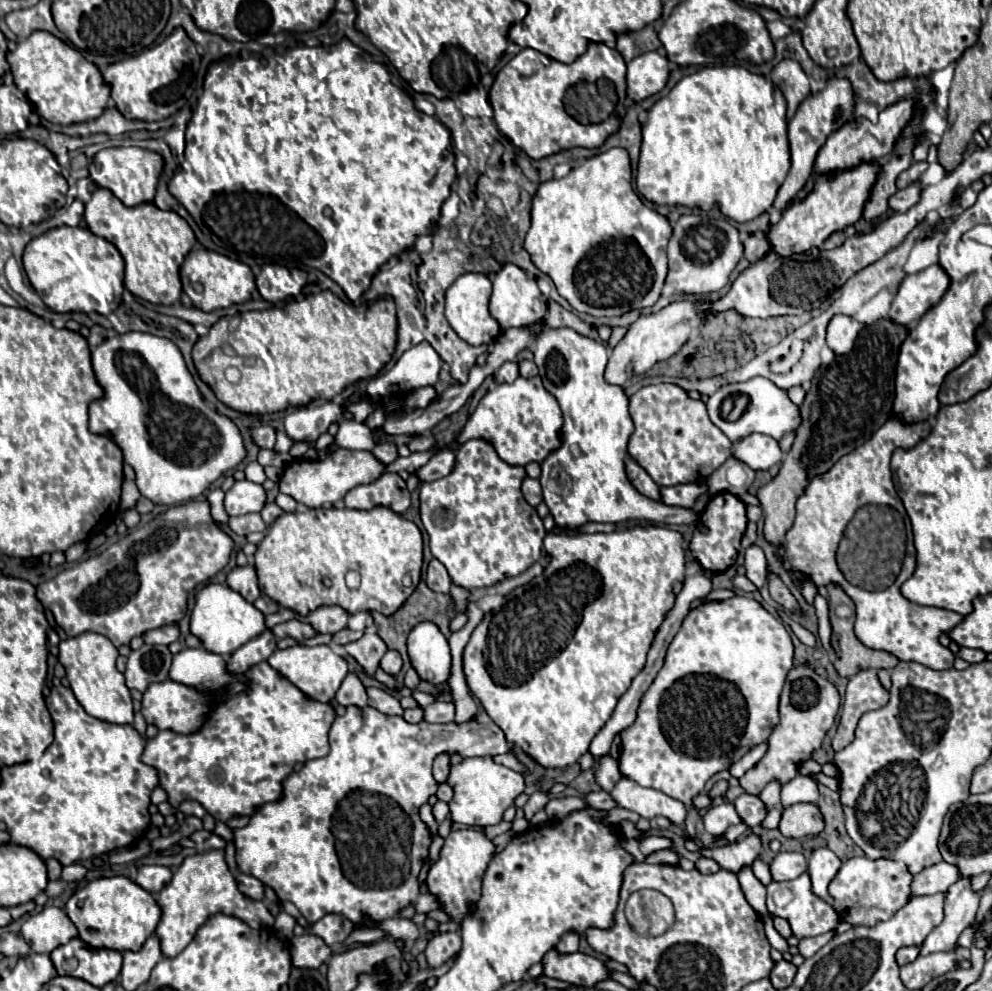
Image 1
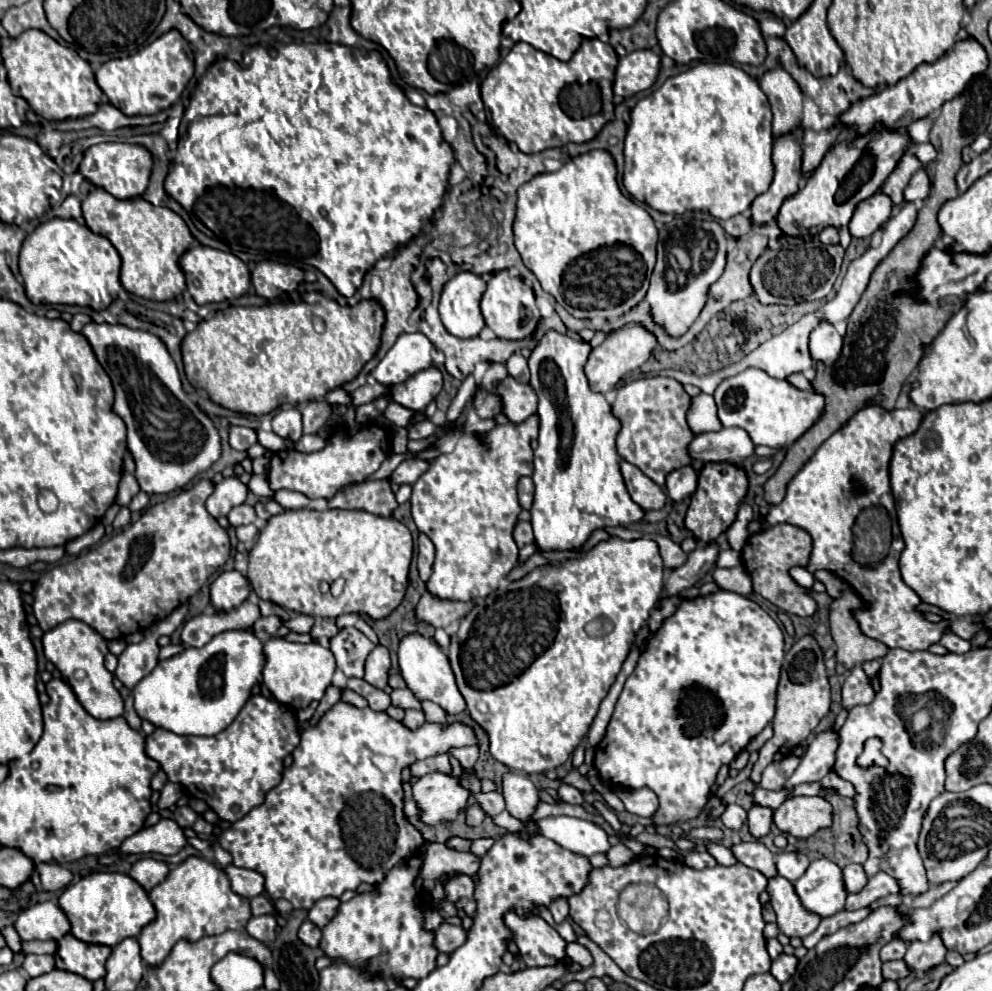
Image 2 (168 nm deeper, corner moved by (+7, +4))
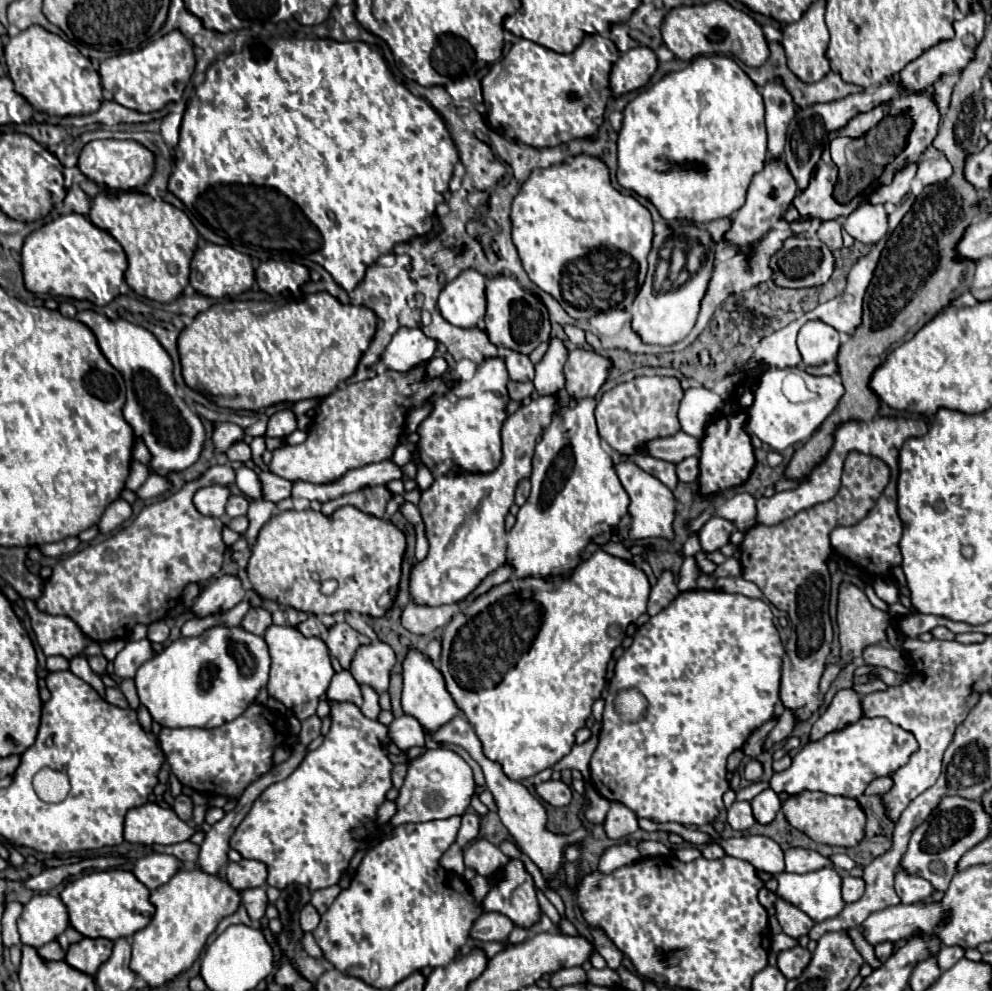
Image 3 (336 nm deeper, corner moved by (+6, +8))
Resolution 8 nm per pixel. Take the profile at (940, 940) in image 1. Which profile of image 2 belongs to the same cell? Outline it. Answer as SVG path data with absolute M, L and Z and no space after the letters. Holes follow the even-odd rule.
M934 934L928 942L920 942L914 940L908 944L908 952L904 956L904 960L914 968L914 970L930 970L932 966L938 966L944 962L946 958L946 946L944 942L940 942L940 934Z

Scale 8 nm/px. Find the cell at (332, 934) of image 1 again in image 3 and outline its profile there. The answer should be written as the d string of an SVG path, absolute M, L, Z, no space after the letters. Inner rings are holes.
M329 886L329 888L321 888L321 890L315 890L311 894L311 904L317 908L319 914L323 914L327 910L327 906L337 898L337 894L341 892L339 886Z

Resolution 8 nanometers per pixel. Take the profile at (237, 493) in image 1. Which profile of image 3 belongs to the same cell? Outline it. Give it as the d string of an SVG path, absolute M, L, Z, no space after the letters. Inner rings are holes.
M215 484L215 486L205 486L197 490L197 494L193 496L193 504L203 516L221 518L225 514L227 498L229 498L229 490L225 486Z

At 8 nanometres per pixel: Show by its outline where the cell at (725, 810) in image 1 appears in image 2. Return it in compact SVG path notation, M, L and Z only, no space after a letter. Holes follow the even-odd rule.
M728 804L726 810L722 812L720 820L722 820L722 824L724 824L726 828L738 830L738 828L744 824L744 820L746 820L746 812L744 812L740 806L736 806L736 804Z

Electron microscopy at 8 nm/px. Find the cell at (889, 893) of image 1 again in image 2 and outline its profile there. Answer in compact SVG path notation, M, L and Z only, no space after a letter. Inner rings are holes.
M848 864L842 870L844 876L844 888L848 894L858 894L868 884L868 876L864 874L864 868L860 864Z

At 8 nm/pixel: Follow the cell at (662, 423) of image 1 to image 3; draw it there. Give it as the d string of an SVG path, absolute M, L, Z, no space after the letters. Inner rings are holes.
M643 376L643 378L633 378L631 382L623 382L623 384L617 384L615 388L611 388L609 392L605 392L601 396L601 400L597 402L597 408L595 408L599 436L611 448L615 448L621 454L627 454L641 470L659 478L671 490L675 490L675 486L679 482L675 466L671 462L649 458L647 454L641 454L639 448L643 446L645 440L673 436L681 430L679 420L677 420L677 410L679 410L681 398L683 398L683 388L677 378Z

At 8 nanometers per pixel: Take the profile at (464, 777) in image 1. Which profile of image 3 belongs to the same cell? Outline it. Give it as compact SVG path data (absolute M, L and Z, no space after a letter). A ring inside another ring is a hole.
M463 814L461 816L461 828L457 834L457 844L461 848L465 848L467 844L471 844L479 834L479 816L477 814Z

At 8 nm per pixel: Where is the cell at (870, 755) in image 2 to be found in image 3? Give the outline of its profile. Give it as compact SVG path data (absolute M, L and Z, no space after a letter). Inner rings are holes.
M865 718L845 726L843 730L829 732L825 738L813 742L809 740L795 756L787 770L775 772L771 778L771 788L779 794L781 790L789 794L799 794L803 790L819 790L825 794L851 796L857 798L865 788L881 776L893 776L893 770L905 766L911 754L917 752L917 740L901 726L889 722L887 718Z

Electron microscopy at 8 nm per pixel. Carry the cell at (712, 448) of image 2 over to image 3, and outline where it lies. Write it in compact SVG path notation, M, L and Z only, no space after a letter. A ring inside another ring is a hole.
M677 432L669 438L655 438L653 442L645 442L645 454L679 464L689 456L701 454L701 438L693 438L685 432Z

